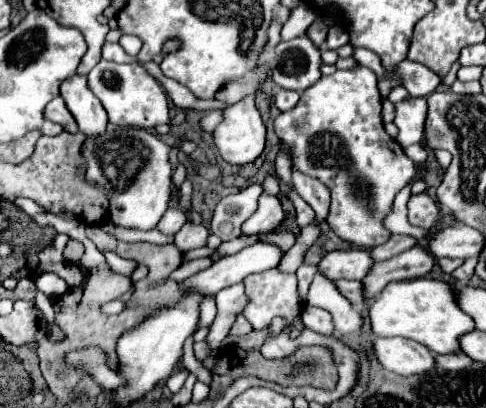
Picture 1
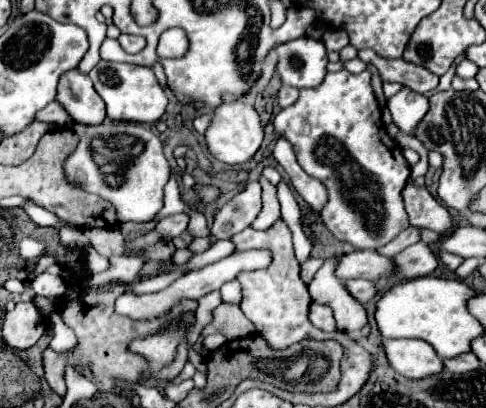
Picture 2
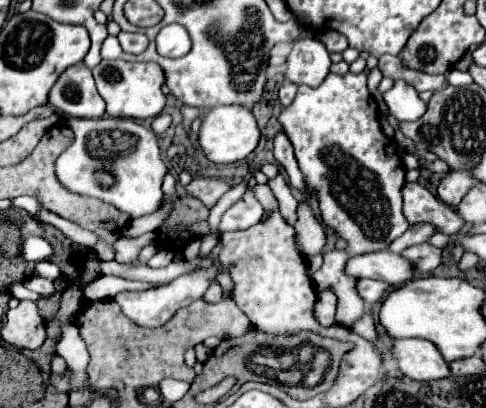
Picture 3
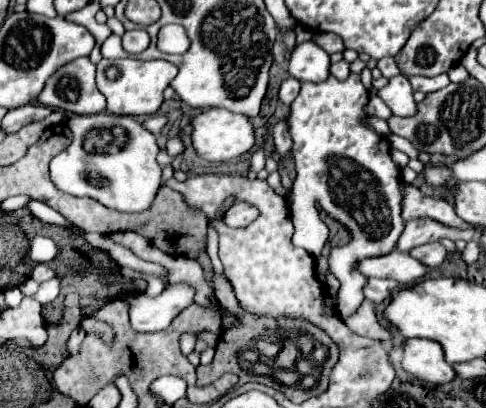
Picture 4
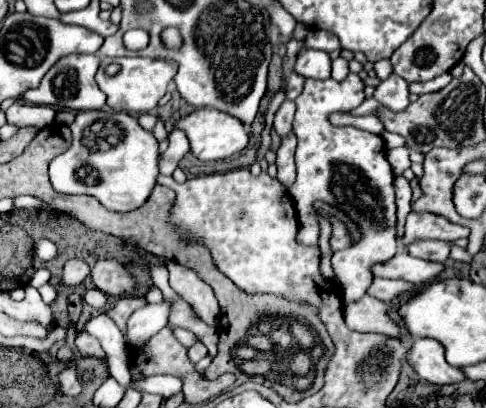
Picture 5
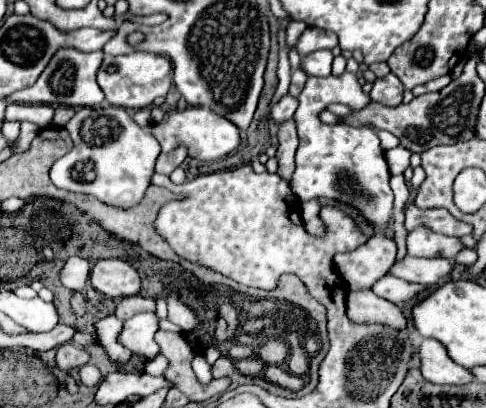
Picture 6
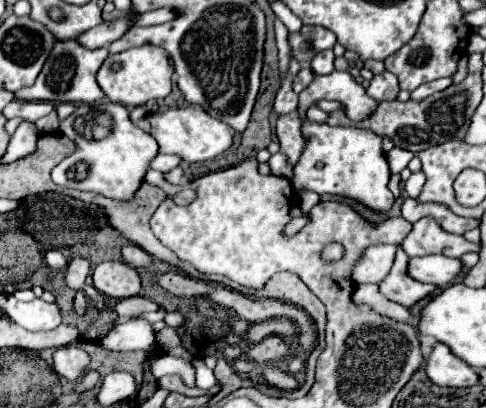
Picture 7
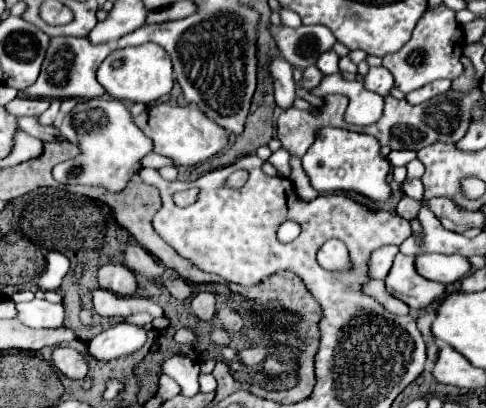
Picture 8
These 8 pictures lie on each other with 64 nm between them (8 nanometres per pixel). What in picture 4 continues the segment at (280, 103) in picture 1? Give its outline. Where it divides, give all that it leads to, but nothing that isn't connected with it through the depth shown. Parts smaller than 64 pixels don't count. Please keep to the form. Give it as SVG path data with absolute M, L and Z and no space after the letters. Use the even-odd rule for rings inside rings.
M286 78L286 80L282 82L282 86L280 86L280 100L282 100L286 106L290 106L292 100L296 98L298 90L300 90L300 82L298 82L296 78Z

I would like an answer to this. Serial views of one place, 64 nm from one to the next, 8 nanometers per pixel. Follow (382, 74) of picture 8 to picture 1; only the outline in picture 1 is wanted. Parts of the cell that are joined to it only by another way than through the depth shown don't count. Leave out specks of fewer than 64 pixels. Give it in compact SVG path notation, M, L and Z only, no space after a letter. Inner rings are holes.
M408 98L396 104L396 118L400 134L396 142L406 148L410 144L418 144L424 140L424 124L426 124L426 98Z

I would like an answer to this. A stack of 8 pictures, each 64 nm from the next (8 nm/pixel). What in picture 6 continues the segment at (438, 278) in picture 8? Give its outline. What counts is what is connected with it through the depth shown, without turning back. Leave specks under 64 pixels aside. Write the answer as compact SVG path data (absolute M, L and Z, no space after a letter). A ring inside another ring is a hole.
M406 254L402 260L396 260L392 264L388 274L400 276L408 282L432 286L438 280L442 280L450 270L452 270L452 264L446 258L438 258L438 260L436 258L412 258Z

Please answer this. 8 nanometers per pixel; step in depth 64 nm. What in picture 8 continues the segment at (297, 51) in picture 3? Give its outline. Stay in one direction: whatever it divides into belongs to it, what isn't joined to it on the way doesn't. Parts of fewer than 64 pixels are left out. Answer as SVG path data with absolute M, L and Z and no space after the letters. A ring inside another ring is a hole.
M334 50L324 52L324 54L318 58L316 68L320 68L322 74L334 74L334 72L338 72L338 56L336 56L336 52L334 52Z

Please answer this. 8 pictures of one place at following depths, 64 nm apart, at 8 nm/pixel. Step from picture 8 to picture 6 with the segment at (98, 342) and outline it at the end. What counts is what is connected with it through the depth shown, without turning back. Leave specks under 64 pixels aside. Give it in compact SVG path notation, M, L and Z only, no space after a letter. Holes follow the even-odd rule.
M140 312L136 316L132 316L130 320L124 322L128 326L128 336L126 332L120 334L120 342L132 350L134 354L142 354L148 360L154 358L159 353L159 347L154 340L160 318L156 312ZM132 334L132 336L130 336Z

